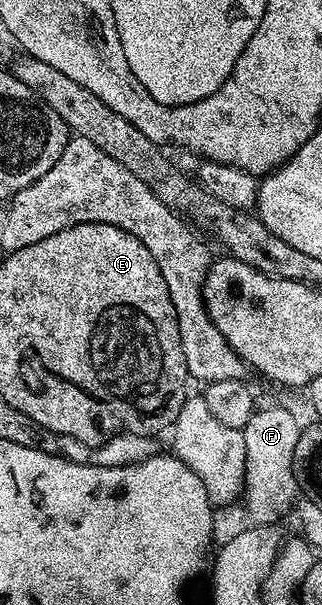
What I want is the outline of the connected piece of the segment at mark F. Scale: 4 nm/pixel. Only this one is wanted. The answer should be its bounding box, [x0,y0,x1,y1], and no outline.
[213,408,302,545]

